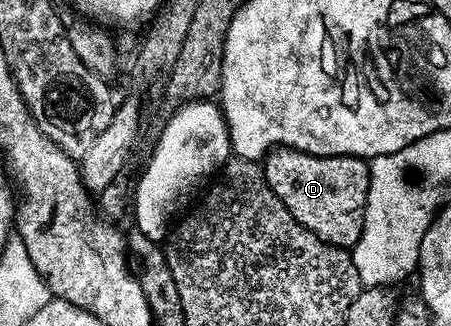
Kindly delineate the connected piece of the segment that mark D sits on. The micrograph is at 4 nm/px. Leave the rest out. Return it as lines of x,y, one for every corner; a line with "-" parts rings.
279,148
264,159
267,184
300,225
333,246
353,248
364,228
364,212
370,187
367,159
352,156
316,156

